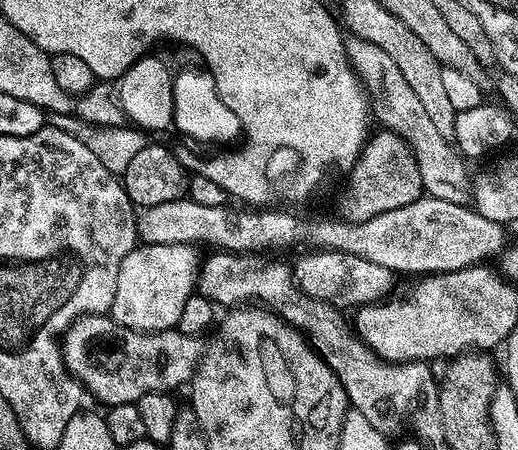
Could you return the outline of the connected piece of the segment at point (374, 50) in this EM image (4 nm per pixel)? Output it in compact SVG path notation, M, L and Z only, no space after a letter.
M360 36L345 38L345 51L349 57L349 65L357 73L357 80L361 83L367 101L371 107L374 119L381 121L384 129L392 134L398 134L411 148L415 156L415 164L419 164L419 176L423 180L423 191L439 200L453 201L455 204L466 205L471 198L471 170L468 170L466 159L454 148L454 145L431 124L431 116L423 108L419 96L415 96L415 88L407 84L403 72L391 60L383 48L374 42Z

